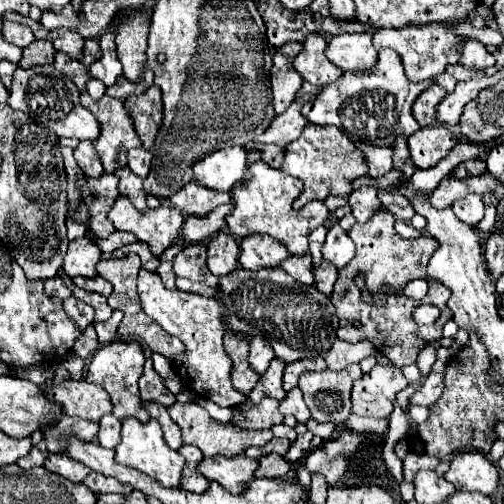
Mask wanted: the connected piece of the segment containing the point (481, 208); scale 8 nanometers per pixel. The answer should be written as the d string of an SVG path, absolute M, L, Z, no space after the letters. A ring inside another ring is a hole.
M469 194L463 200L457 200L451 208L453 208L455 216L467 226L477 226L483 220L483 212L485 212L485 204L483 204L481 196L477 196L477 194Z

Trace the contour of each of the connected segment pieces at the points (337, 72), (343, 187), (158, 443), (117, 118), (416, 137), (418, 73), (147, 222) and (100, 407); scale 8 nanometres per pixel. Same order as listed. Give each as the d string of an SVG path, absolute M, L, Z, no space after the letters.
M313 32L307 36L301 54L293 62L295 70L303 76L303 80L311 82L317 88L335 82L337 78L343 76L343 70L333 66L325 56L325 46L327 46L327 38L321 36L319 32Z
M307 124L303 134L285 146L285 158L281 170L299 178L303 182L303 192L293 202L293 208L299 210L311 200L325 200L327 196L347 196L353 192L351 182L367 174L367 162L361 156L361 150L335 126L313 126Z
M125 418L123 426L121 426L121 442L115 448L117 452L117 462L137 468L141 472L145 472L147 476L159 480L163 486L167 488L181 488L181 478L183 478L183 468L185 468L185 458L181 458L179 452L171 450L167 446L167 442L163 440L161 434L161 426L157 420L149 420L147 424L141 424L135 418Z
M85 92L81 94L81 106L87 108L101 126L101 134L93 144L105 172L113 174L117 168L127 166L127 152L131 148L139 148L141 140L137 138L123 102L111 96L91 100L91 96Z
M429 126L419 128L415 134L409 136L409 152L413 164L419 168L435 166L453 146L457 146L459 138L445 126Z
M435 22L429 26L405 26L405 28L381 28L373 34L373 44L377 50L393 48L399 52L403 60L405 74L411 82L421 82L427 78L435 78L445 72L447 64L455 64L461 56L461 42L465 38L449 30L449 24Z
M119 196L109 212L109 220L117 230L135 234L139 240L149 244L155 256L161 256L179 236L185 216L181 210L167 204L157 210L137 210L129 198Z
M67 380L59 386L43 386L49 400L63 406L63 414L79 416L89 422L99 422L101 416L111 412L109 394L97 384L85 380Z

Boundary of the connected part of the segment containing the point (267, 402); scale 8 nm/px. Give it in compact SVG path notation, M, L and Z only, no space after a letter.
M263 398L247 412L237 414L237 426L245 426L249 430L265 430L283 422L283 414L277 410L279 402L273 398Z

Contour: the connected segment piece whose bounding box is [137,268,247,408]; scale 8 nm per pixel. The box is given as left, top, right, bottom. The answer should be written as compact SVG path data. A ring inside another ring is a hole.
M145 268L139 270L137 292L139 292L145 314L185 344L181 362L175 360L175 372L179 374L185 390L189 390L195 396L209 398L223 408L235 408L235 406L243 404L247 400L247 396L233 390L233 384L231 384L233 362L223 348L225 316L223 316L221 302L217 298L205 298L199 294L181 292L177 288L169 290L163 286L157 272L149 272Z

